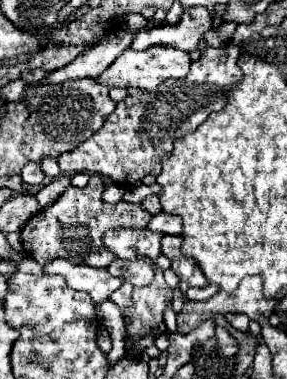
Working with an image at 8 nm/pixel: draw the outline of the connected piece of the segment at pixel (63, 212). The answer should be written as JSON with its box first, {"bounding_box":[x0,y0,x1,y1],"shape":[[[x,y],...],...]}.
{"bounding_box":[21,174,151,268],"shape":[[[93,174],[85,188],[69,186],[55,204],[39,210],[21,230],[23,250],[35,258],[39,264],[45,264],[53,258],[65,258],[73,264],[87,264],[93,268],[107,268],[115,256],[105,250],[101,238],[111,228],[147,228],[151,214],[141,208],[141,204],[119,202],[107,204],[101,198],[105,182],[101,176]]]}

